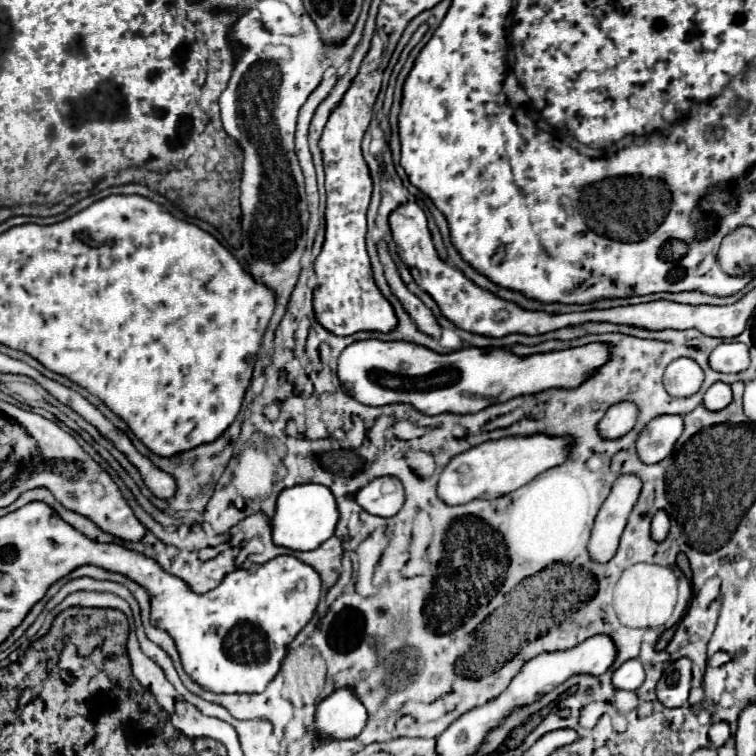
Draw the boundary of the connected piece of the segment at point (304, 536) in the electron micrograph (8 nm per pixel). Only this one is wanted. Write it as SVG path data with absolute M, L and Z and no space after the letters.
M295 485L279 493L275 515L271 519L271 537L279 547L287 547L291 551L311 551L333 535L337 519L339 511L335 505L335 497L325 485Z

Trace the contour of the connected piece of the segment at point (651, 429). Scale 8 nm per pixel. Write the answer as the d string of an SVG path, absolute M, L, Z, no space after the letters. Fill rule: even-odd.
M661 415L653 419L637 439L637 453L643 463L659 463L671 451L683 433L681 415Z

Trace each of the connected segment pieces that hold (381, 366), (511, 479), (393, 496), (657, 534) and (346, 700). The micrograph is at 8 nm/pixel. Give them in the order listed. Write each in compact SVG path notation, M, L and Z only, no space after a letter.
M365 339L355 341L347 345L339 355L339 381L345 389L349 389L349 395L357 399L363 405L389 405L389 403L411 403L415 409L419 409L425 415L439 415L439 413L477 413L489 405L509 401L519 395L533 395L541 393L551 387L565 387L573 389L581 385L601 363L609 359L609 347L603 343L591 343L575 349L565 351L553 351L553 353L541 353L531 357L515 357L513 353L505 349L477 349L477 347L465 347L453 353L435 353L427 347L405 343L405 341L379 341L379 339Z
M549 435L485 441L453 457L443 467L437 483L437 495L447 505L463 505L473 499L495 499L507 495L535 479L541 471L561 465L565 461L565 451L569 451L569 439L549 439Z
M377 477L355 495L357 503L371 515L393 517L405 503L405 491L395 477Z
M657 511L657 515L653 517L653 523L651 523L651 535L655 541L663 541L669 533L669 515L665 511Z
M347 687L333 691L317 705L315 729L333 739L353 739L363 731L365 723L367 711Z

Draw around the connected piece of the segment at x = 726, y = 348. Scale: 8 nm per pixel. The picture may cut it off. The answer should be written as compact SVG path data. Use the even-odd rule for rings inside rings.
M739 341L721 343L709 357L709 365L721 373L739 373L749 367L749 349Z

